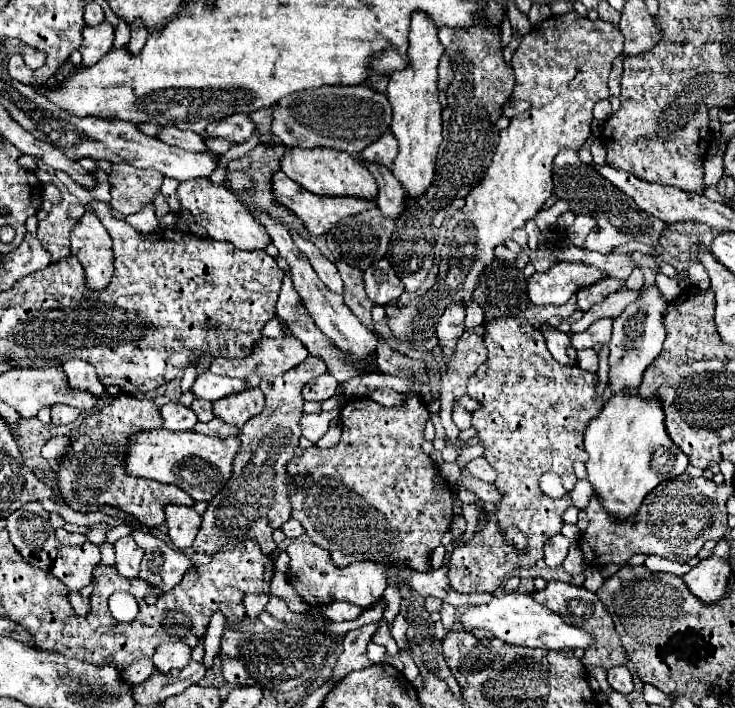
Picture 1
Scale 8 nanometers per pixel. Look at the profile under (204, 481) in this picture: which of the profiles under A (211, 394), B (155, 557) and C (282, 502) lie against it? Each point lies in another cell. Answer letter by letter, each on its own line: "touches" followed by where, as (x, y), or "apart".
A: apart
B: apart
C: touches (233, 458)

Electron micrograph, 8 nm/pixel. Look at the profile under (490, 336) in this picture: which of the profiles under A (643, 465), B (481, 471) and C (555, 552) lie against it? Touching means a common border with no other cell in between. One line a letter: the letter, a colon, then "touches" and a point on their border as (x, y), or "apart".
A: touches (584, 431)
B: touches (490, 466)
C: touches (545, 542)

